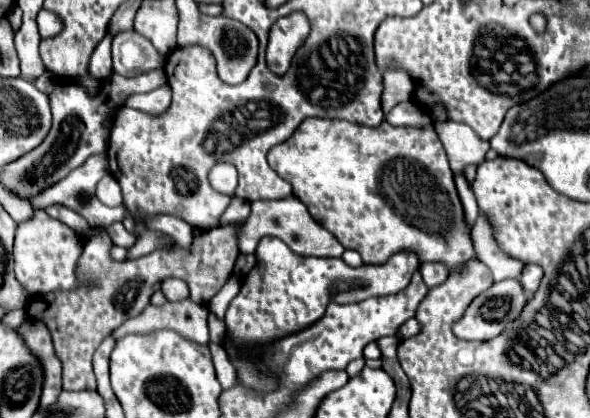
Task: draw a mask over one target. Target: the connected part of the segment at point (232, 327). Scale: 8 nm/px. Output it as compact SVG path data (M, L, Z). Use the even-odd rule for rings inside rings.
M263 237L259 243L259 249L255 253L259 257L259 265L243 277L243 287L239 295L233 299L233 303L227 309L225 323L227 323L227 343L233 349L233 353L241 353L239 357L233 357L239 383L243 387L249 387L257 393L269 393L271 389L277 389L277 373L261 365L257 359L261 357L261 351L269 347L273 341L279 341L279 337L287 337L293 333L299 333L319 321L333 299L335 303L357 303L369 299L369 297L383 297L403 291L413 273L419 267L417 255L411 252L396 253L387 265L361 265L357 269L349 267L343 259L319 259L319 257L303 257L293 253L283 241L275 237ZM395 273L395 275L393 275ZM347 279L365 279L365 289L345 291L337 293L335 297L329 295L329 285L335 281L347 281Z

